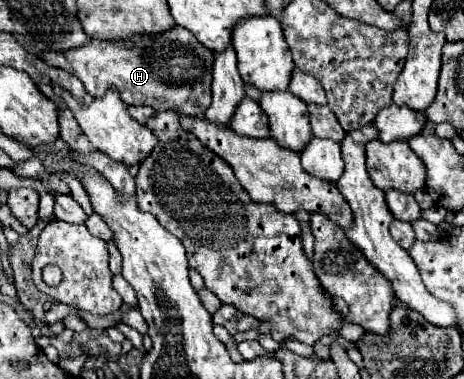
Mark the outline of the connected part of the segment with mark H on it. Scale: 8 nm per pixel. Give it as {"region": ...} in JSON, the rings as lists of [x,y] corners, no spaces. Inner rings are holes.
{"region":[[[171,27],[163,33],[143,33],[143,35],[131,35],[125,41],[97,41],[93,39],[87,45],[73,47],[67,51],[59,53],[41,53],[41,59],[47,61],[49,65],[55,65],[59,69],[67,69],[75,77],[81,79],[85,85],[87,93],[91,97],[103,97],[107,87],[115,87],[121,93],[121,99],[127,105],[149,105],[155,111],[179,111],[187,115],[197,115],[201,117],[207,107],[211,105],[211,61],[213,61],[213,51],[201,45],[191,31],[185,27]]]}

